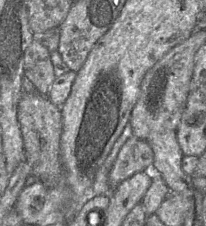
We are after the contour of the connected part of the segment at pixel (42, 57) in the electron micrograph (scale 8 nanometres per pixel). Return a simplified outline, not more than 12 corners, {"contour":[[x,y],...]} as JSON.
{"contour":[[37,37],[25,52],[24,75],[48,95],[51,54]]}

